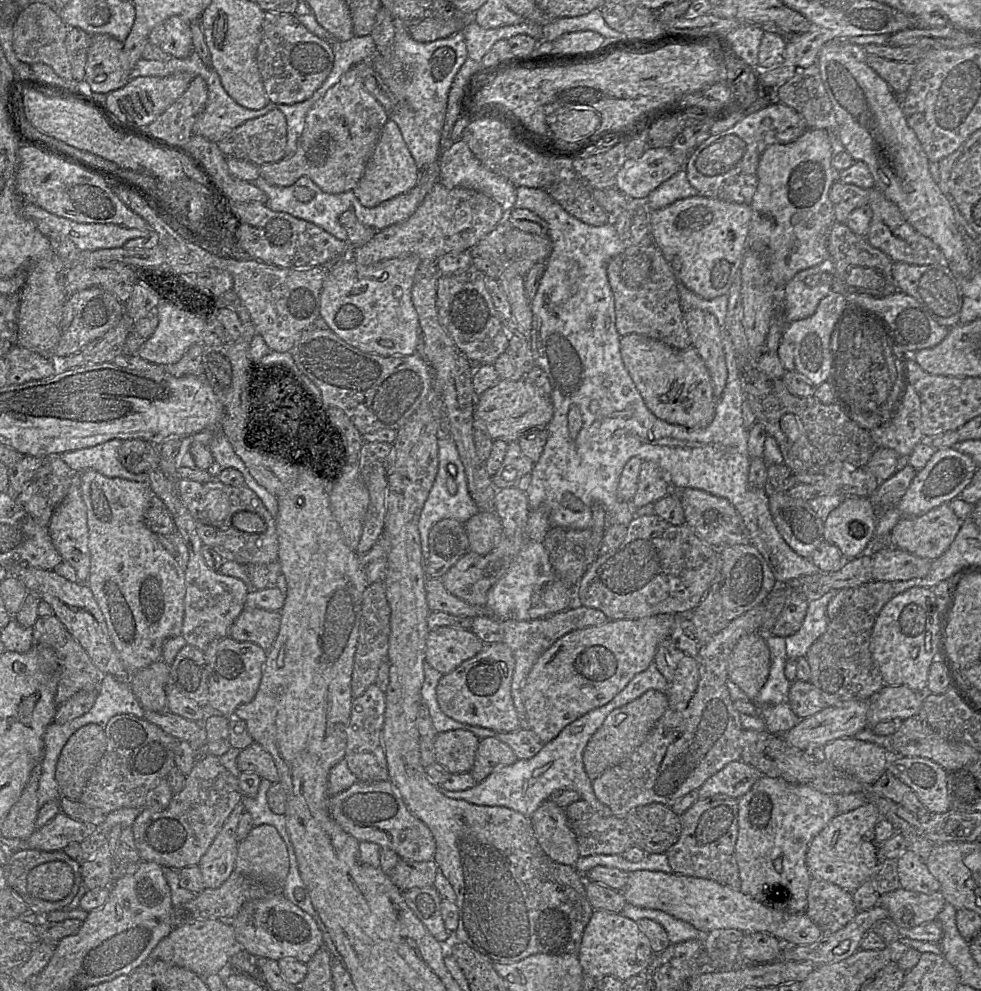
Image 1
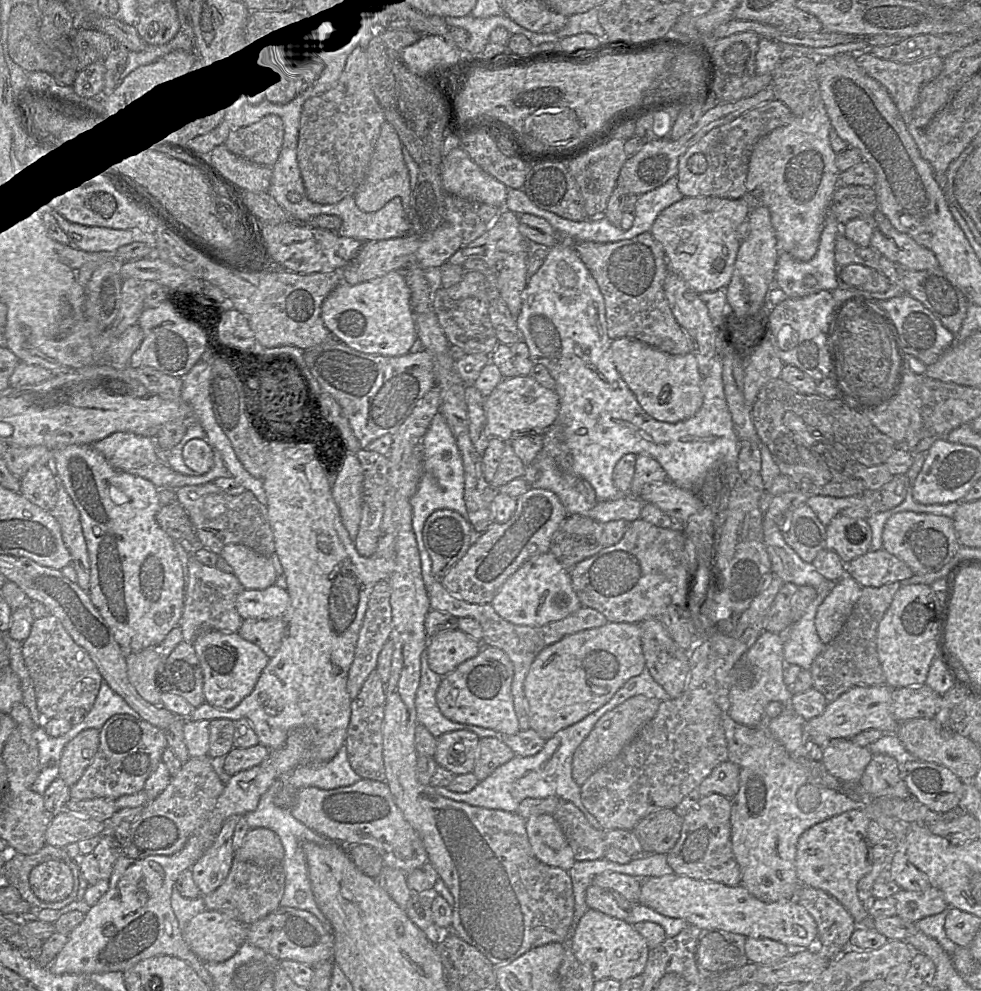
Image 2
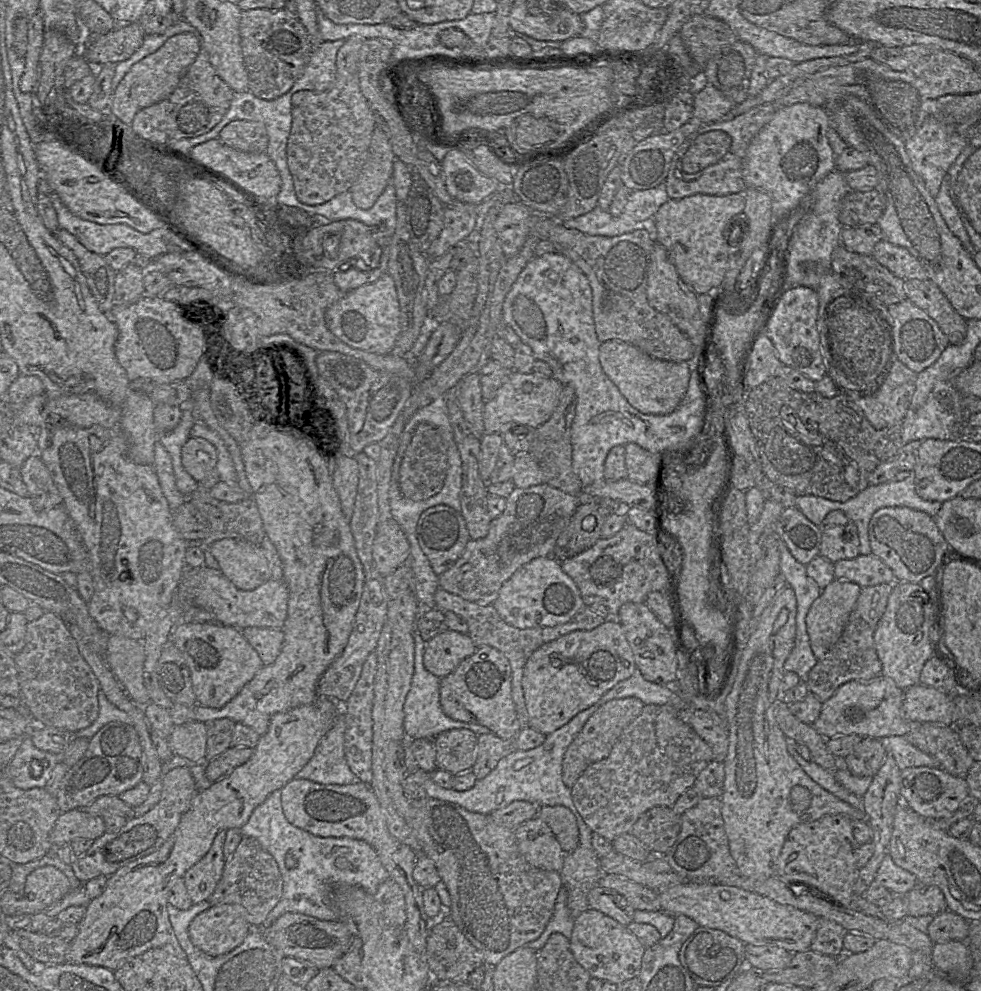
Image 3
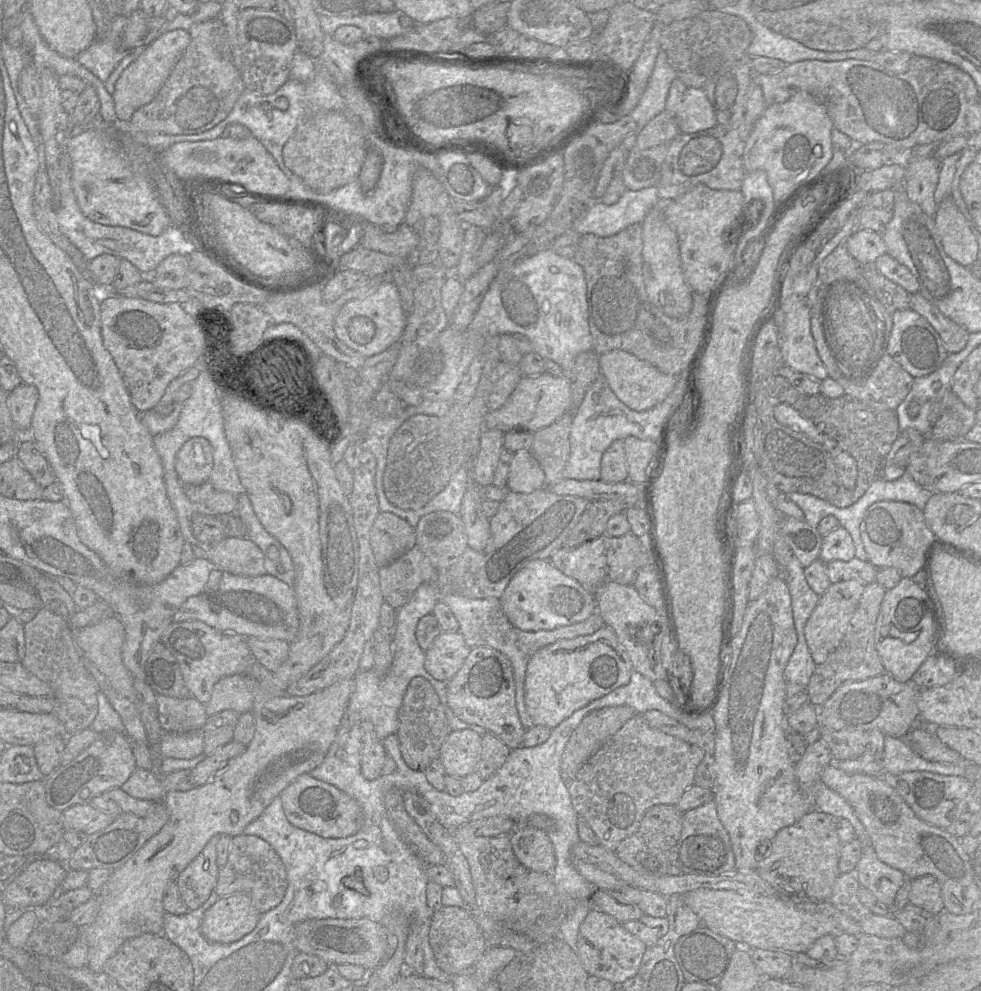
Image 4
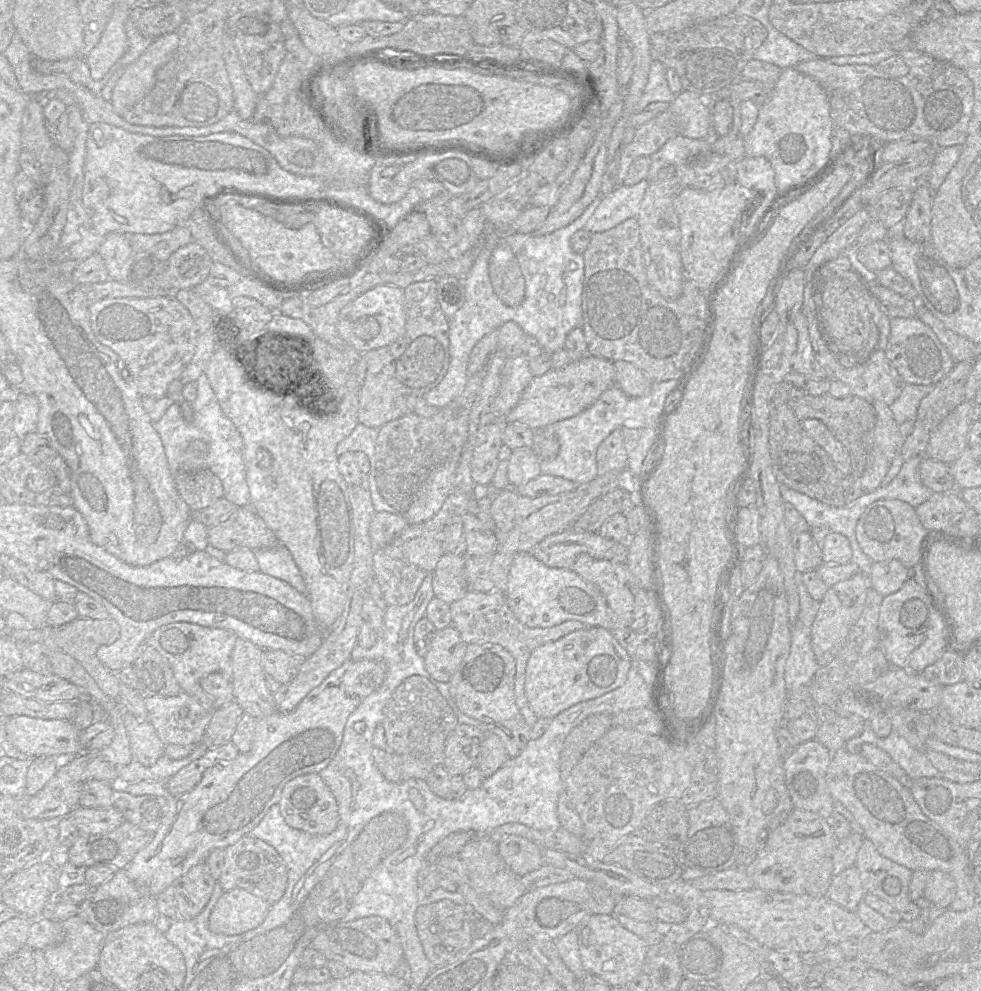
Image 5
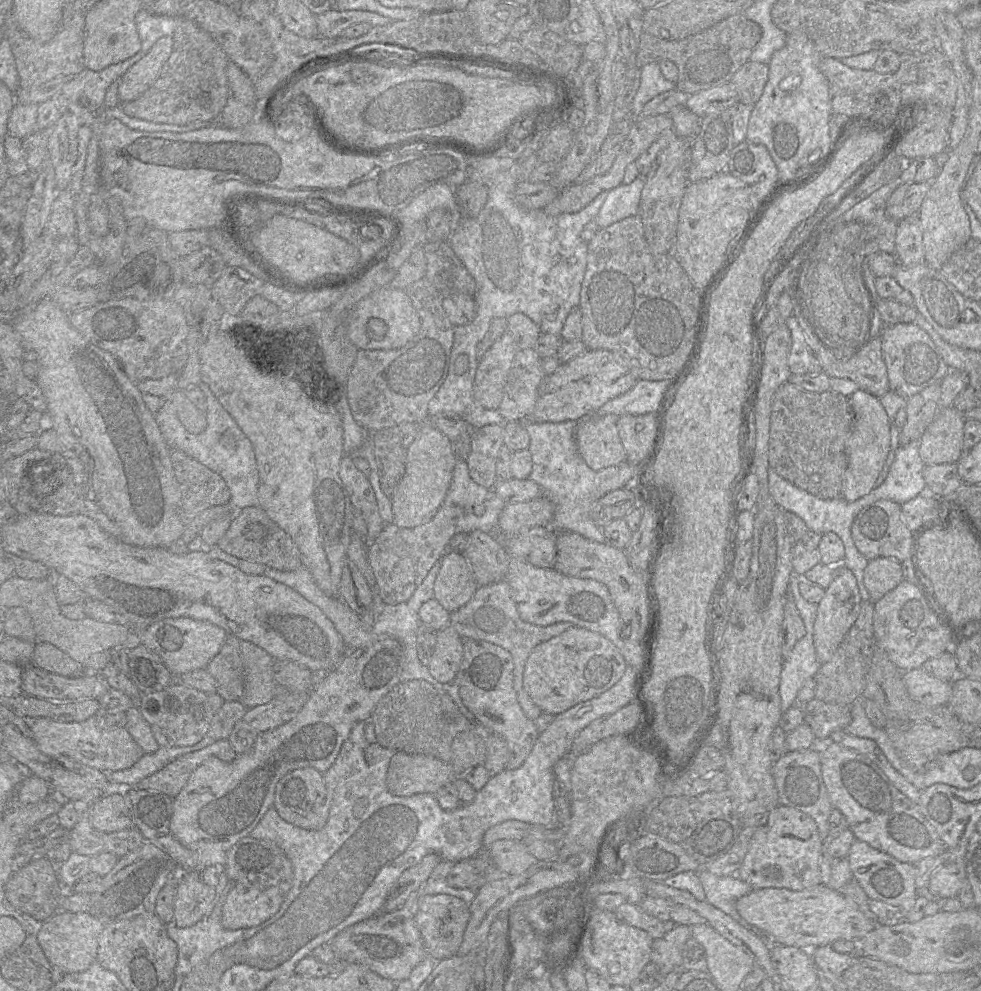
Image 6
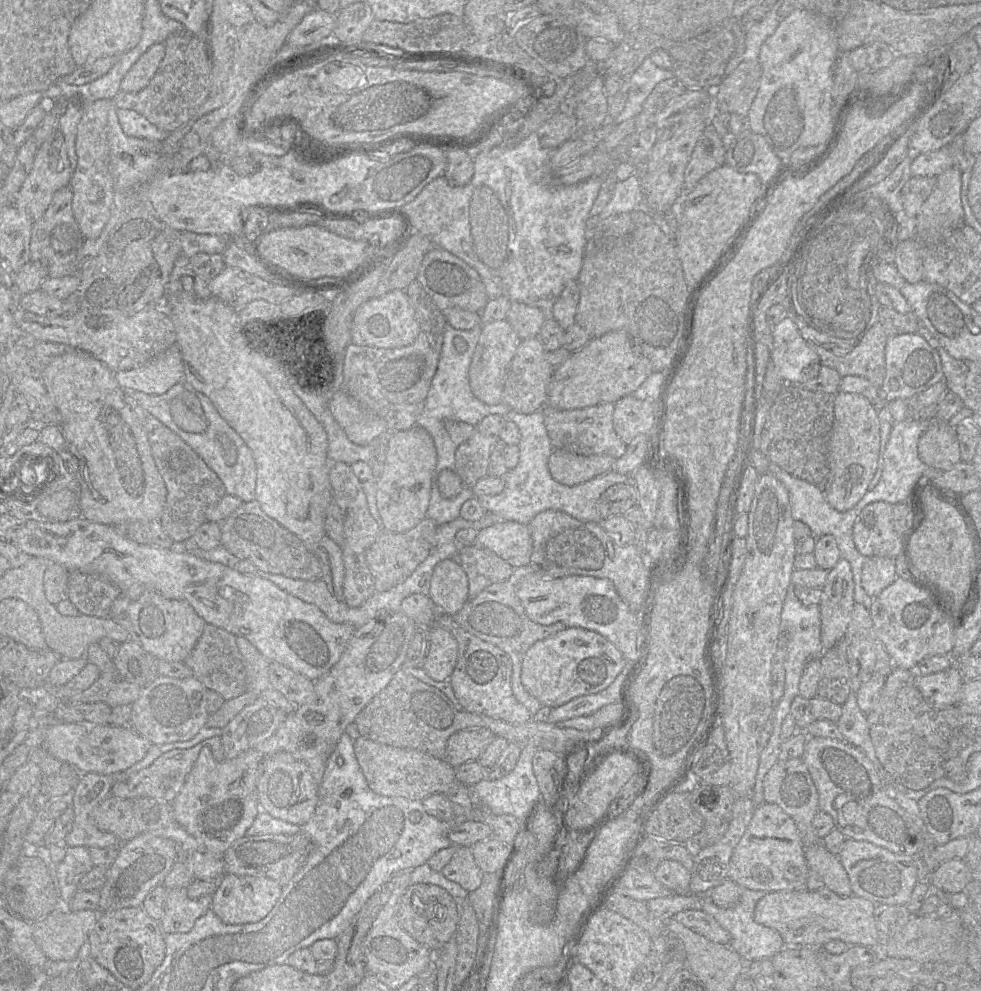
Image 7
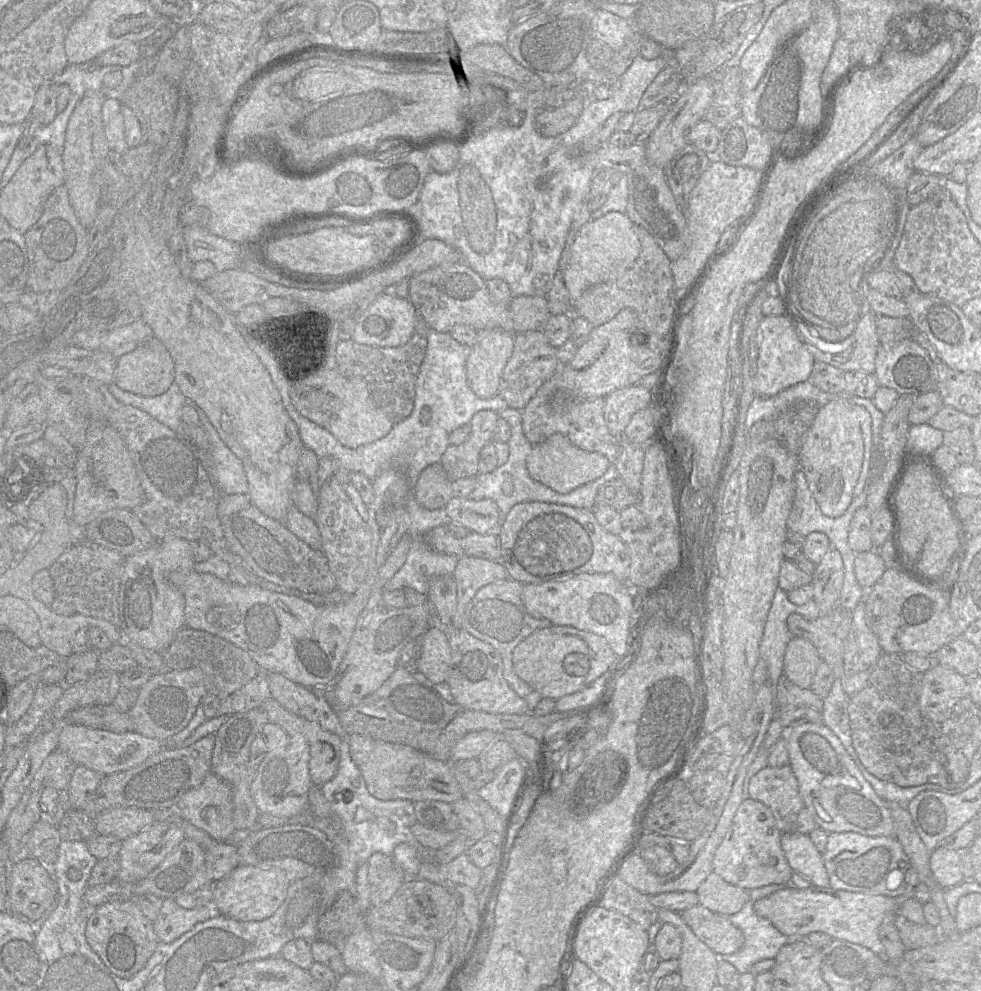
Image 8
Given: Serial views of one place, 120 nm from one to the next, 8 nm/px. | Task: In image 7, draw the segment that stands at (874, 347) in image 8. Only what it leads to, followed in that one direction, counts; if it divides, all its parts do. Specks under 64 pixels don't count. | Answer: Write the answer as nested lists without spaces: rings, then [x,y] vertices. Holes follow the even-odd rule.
[[[796,318],[794,321],[803,339],[810,348],[818,354],[821,365],[835,369],[841,377],[861,376],[869,380],[875,386],[879,388],[882,387],[886,376],[885,348],[888,336],[880,322],[876,322],[868,329],[860,344],[855,348],[852,348],[848,354],[836,355],[831,349],[826,349],[817,342],[816,333],[821,333],[819,329],[810,327],[802,318]]]

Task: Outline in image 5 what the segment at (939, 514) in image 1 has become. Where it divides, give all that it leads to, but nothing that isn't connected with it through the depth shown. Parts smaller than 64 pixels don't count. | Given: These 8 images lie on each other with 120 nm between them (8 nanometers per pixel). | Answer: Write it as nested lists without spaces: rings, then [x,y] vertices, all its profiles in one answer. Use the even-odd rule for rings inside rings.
[[[878,500],[860,516],[855,533],[862,551],[872,562],[896,559],[911,569],[919,563],[920,550],[929,532],[910,504],[901,500]]]

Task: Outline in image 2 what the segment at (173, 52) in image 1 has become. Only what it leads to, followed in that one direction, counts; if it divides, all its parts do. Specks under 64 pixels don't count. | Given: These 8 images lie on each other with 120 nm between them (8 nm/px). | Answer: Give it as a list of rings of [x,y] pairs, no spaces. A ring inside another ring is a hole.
[[[160,2],[139,15],[136,29],[148,45],[169,43],[181,30],[173,2]]]

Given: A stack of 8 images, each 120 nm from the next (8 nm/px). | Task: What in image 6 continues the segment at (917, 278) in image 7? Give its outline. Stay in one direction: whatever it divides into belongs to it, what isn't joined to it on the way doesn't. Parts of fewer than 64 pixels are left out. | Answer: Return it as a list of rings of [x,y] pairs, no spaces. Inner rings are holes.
[[[918,214],[898,222],[894,254],[899,264],[905,267],[924,262],[923,233]]]

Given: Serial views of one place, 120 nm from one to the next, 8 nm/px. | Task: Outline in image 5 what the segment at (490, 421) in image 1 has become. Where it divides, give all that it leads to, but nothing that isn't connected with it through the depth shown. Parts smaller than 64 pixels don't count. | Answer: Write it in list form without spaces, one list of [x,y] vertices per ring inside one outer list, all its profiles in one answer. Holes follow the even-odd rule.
[[[589,354],[561,369],[552,369],[542,376],[535,376],[525,388],[518,404],[501,417],[503,423],[524,424],[531,429],[539,429],[581,413],[609,387],[616,385],[613,362]]]

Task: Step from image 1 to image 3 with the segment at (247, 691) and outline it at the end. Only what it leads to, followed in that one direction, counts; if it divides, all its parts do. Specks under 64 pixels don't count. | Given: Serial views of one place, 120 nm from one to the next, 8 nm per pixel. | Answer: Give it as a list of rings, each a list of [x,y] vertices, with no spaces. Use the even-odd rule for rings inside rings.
[[[180,622],[170,635],[189,668],[196,703],[222,708],[264,667],[242,630],[216,623]]]

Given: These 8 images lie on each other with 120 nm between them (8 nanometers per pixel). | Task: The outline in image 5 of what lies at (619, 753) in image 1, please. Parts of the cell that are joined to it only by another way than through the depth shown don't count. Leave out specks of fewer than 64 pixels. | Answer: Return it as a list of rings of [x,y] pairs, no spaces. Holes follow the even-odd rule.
[[[594,714],[585,718],[567,735],[560,753],[560,777],[567,779],[570,772],[591,746],[612,727],[612,715]]]

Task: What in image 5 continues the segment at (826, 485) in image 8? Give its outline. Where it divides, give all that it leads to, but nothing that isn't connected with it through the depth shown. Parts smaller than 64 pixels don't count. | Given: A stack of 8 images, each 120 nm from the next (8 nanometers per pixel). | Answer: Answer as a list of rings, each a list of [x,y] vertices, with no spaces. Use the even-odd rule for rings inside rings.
[[[881,401],[872,403],[876,410],[876,424],[872,433],[872,447],[862,476],[863,492],[872,492],[881,486],[881,482],[892,463],[898,443],[902,440],[893,413],[888,405]]]

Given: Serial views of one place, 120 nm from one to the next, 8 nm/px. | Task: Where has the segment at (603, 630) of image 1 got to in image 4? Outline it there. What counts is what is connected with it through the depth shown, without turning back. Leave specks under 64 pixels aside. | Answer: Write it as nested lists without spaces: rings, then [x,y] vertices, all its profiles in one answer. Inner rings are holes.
[[[603,626],[590,635],[562,639],[537,650],[530,658],[524,681],[524,700],[528,715],[534,725],[553,729],[574,711],[599,699],[613,690],[627,685],[633,672],[630,658],[619,643],[614,631]]]

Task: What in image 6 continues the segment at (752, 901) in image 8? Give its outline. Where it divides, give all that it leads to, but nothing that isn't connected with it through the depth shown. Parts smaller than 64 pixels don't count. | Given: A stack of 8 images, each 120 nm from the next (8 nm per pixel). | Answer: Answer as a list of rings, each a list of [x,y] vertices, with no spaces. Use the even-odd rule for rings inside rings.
[[[701,870],[698,878],[704,889],[705,901],[745,925],[737,912],[736,902],[748,894],[752,887],[736,875],[716,876],[707,870]]]

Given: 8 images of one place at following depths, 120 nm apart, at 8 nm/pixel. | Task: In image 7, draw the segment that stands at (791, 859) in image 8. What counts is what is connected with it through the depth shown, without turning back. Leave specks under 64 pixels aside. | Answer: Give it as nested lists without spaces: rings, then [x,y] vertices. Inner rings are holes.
[[[820,839],[819,844],[806,847],[804,856],[810,870],[817,872],[823,879],[825,887],[840,896],[852,895],[847,872],[838,856],[830,853]]]

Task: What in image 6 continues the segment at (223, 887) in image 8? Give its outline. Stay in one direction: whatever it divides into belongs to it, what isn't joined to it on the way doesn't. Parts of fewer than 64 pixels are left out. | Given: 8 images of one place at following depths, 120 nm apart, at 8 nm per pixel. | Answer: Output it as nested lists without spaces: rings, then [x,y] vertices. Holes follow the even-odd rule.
[[[231,882],[221,909],[221,926],[238,930],[258,926],[273,916],[279,909],[283,894],[276,887],[257,888],[249,883]]]

